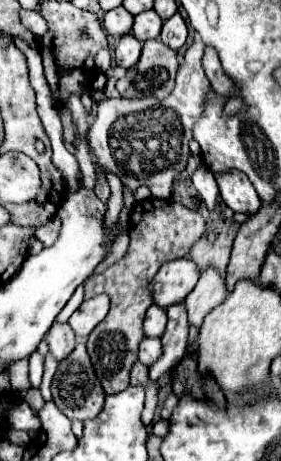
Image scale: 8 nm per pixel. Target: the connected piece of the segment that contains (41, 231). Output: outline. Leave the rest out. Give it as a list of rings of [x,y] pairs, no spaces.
[[[52,217],[46,225],[42,225],[42,227],[36,229],[36,237],[44,245],[52,245],[58,239],[58,233],[60,233],[60,221],[58,221],[58,217]]]

